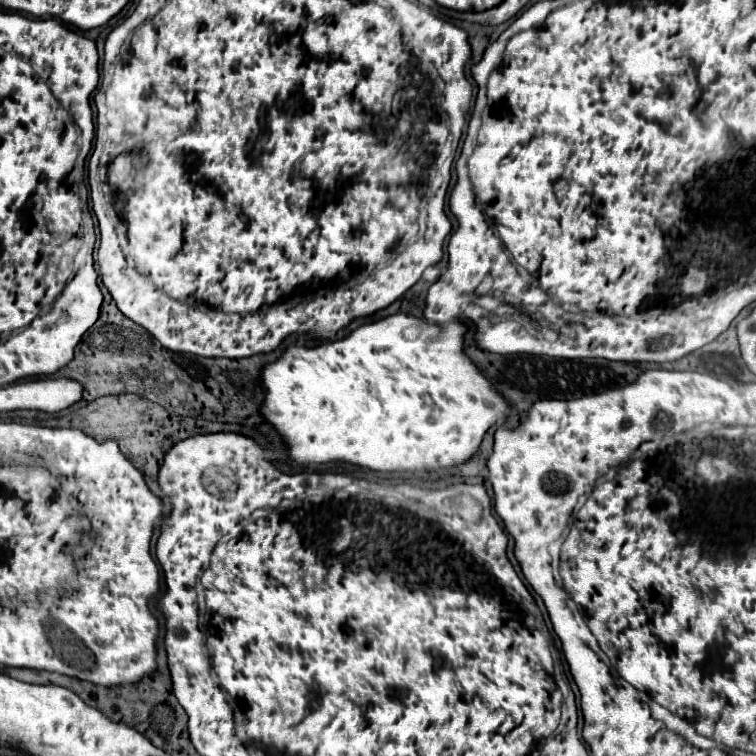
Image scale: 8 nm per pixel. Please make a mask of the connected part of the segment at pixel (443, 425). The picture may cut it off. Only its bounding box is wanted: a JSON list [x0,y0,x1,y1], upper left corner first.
[261,314,509,472]

